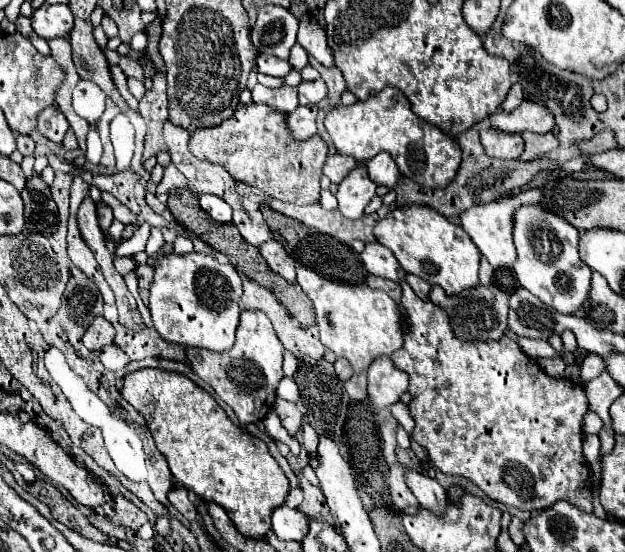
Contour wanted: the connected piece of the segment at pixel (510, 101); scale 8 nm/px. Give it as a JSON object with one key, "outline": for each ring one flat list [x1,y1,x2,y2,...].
{"outline":[[513,84,509,90,507,100,501,104,503,110,513,110,515,106,519,106,523,102,523,92,521,92,521,84]]}

